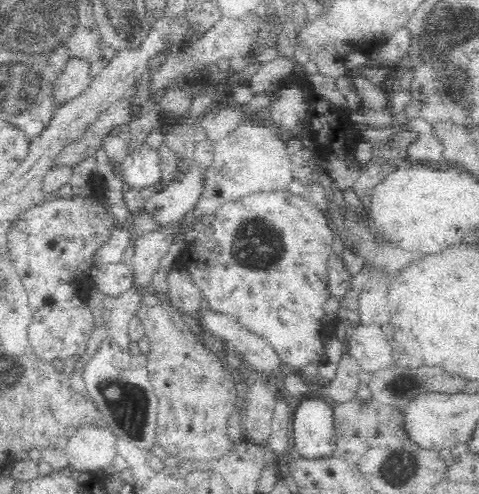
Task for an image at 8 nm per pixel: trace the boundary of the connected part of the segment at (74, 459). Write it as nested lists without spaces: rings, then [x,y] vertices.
[[[98,423],[83,425],[70,434],[65,455],[64,466],[74,474],[83,475],[108,467],[112,458],[121,459],[112,429],[100,428]]]

